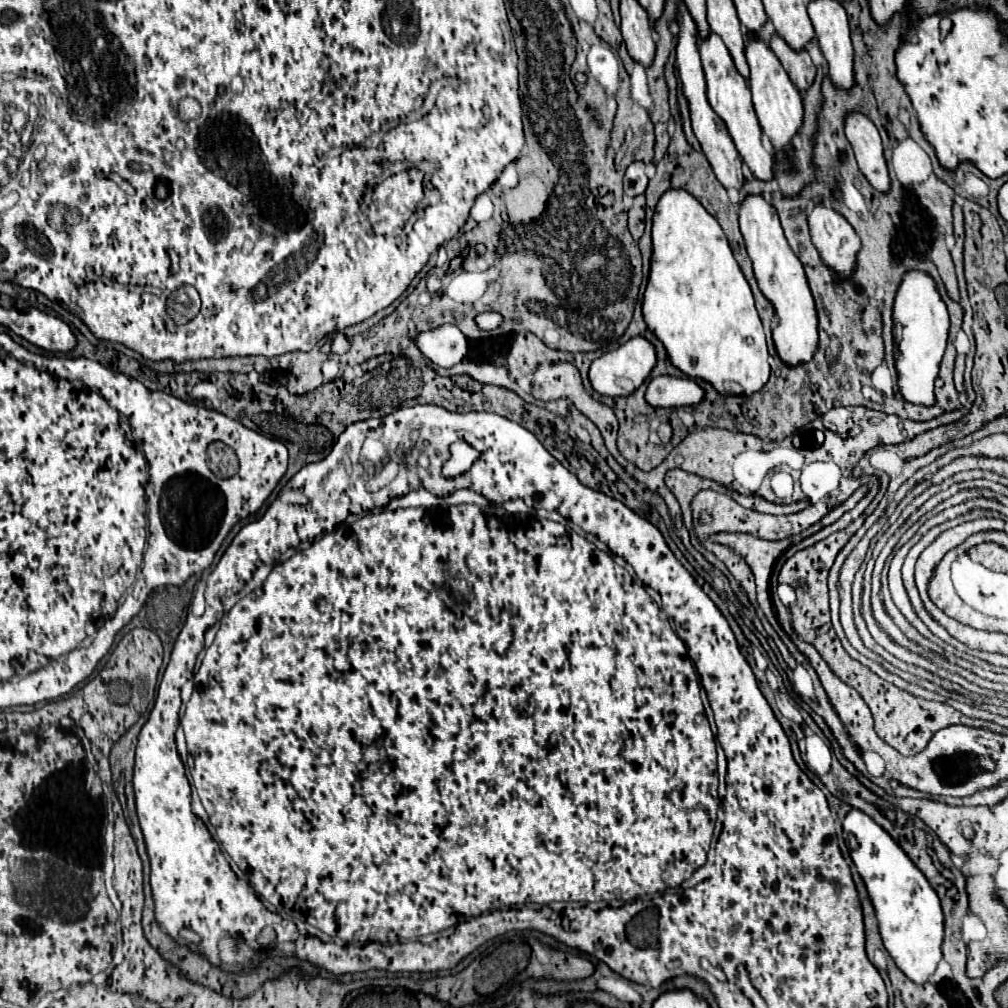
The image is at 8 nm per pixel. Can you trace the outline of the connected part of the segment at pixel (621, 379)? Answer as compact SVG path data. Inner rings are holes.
M633 337L625 345L621 345L619 349L607 351L591 363L591 367L589 367L591 387L599 395L609 395L609 397L631 395L647 379L647 375L655 367L655 361L657 361L655 359L655 349L651 347L651 343L645 337Z

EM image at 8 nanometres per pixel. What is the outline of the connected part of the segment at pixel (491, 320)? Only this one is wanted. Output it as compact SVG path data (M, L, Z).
M485 311L485 313L479 313L475 317L475 323L477 323L479 329L491 331L491 329L497 329L503 323L503 315L501 313L495 313L495 311Z

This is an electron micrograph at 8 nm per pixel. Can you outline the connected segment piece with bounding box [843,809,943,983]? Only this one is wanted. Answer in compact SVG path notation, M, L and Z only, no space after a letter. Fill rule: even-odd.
M853 809L845 817L843 833L853 835L859 843L859 847L851 851L851 859L867 885L885 949L911 981L927 983L941 961L943 945L943 909L935 889L891 835L863 811Z

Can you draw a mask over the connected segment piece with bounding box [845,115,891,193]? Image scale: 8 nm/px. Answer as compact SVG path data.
M849 115L845 127L847 139L853 145L861 173L879 193L889 193L891 179L883 157L883 145L877 127L865 115Z

